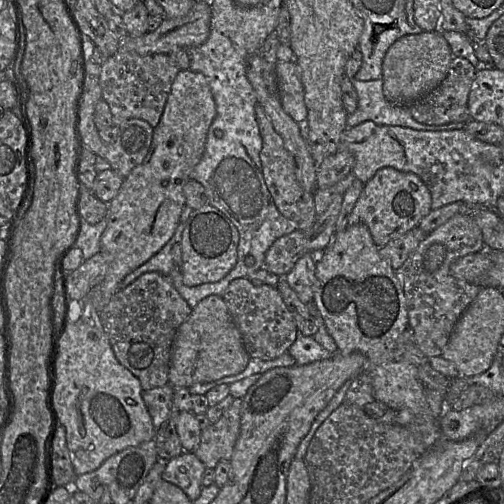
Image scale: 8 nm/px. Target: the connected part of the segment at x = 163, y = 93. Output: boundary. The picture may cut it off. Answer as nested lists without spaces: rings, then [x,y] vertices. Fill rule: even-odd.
[[[117,51],[100,64],[102,99],[109,105],[113,123],[119,126],[124,121],[136,118],[156,127],[163,114],[168,96],[180,69],[168,54],[139,55],[133,51]]]

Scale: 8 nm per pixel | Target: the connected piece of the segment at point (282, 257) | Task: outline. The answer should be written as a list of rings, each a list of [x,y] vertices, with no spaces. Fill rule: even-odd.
[[[336,195],[309,229],[298,229],[276,239],[266,252],[264,268],[285,276],[304,254],[323,251],[335,233],[342,201],[343,195]]]

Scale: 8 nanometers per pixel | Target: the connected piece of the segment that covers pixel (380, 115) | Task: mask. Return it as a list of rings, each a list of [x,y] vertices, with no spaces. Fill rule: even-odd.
[[[353,79],[353,87],[358,96],[356,110],[347,116],[347,126],[354,127],[365,121],[378,125],[399,126],[421,131],[463,130],[465,123],[426,125],[411,116],[407,105],[396,105],[384,95],[383,80],[359,81]]]

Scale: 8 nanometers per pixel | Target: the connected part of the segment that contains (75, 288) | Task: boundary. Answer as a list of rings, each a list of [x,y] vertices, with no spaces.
[[[99,251],[72,272],[66,275],[65,290],[67,303],[71,300],[80,300],[87,296],[88,292],[105,278],[108,270],[108,262],[104,254]]]

